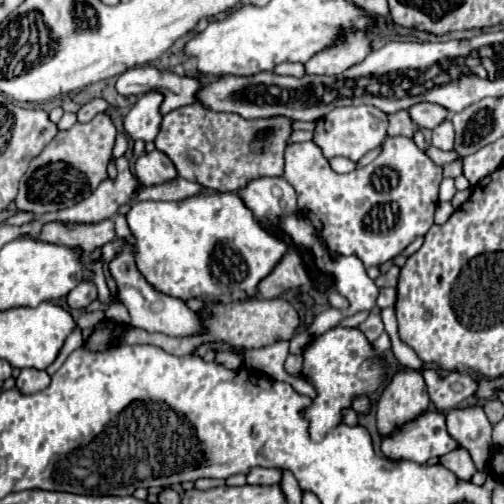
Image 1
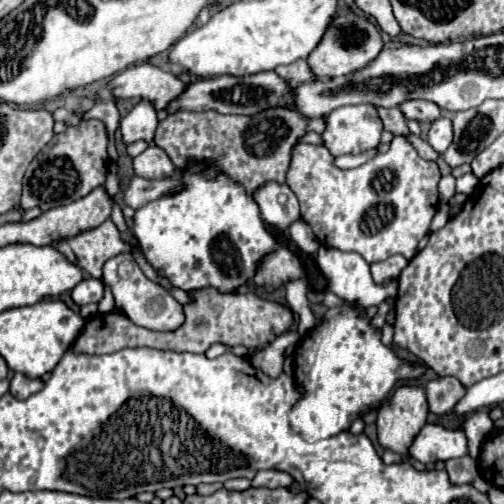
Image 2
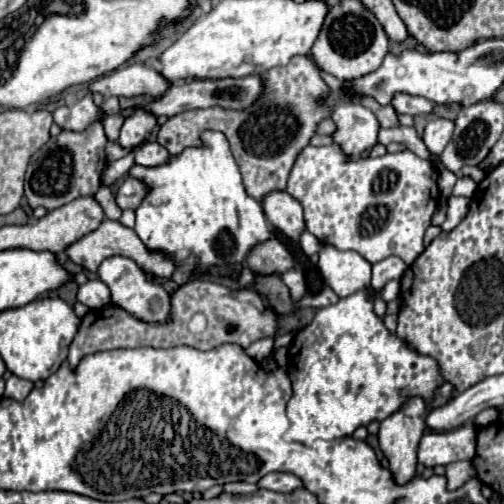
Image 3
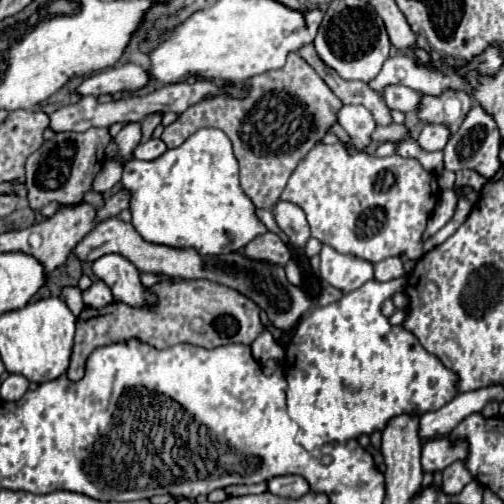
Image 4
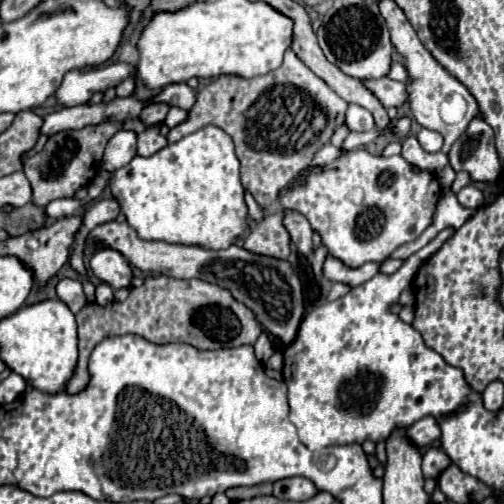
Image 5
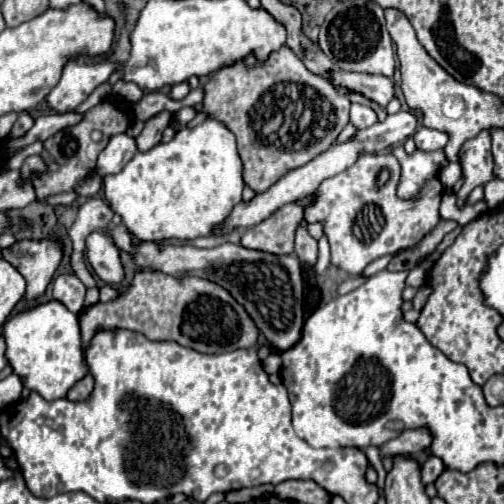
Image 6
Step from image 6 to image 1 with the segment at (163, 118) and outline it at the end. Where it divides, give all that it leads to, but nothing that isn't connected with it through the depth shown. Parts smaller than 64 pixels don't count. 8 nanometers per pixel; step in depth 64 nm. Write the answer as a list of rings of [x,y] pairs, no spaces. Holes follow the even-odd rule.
[[[160,150],[142,154],[136,160],[134,170],[136,176],[142,180],[142,184],[164,184],[164,180],[174,180],[178,176],[172,160]]]

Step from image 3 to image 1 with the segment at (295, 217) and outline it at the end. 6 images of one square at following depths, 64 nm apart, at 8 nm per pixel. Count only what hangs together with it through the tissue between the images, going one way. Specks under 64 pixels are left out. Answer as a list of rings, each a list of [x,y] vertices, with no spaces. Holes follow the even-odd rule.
[[[280,176],[250,180],[244,188],[236,190],[236,194],[258,218],[274,220],[296,212],[296,192],[288,180]]]

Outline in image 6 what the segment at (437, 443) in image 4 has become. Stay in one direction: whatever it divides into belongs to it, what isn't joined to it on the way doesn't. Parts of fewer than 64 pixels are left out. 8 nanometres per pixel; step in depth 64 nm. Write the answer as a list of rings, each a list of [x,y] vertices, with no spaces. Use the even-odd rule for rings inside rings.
[[[428,456],[428,460],[422,464],[422,482],[424,484],[434,482],[442,470],[444,470],[444,462],[438,456]]]

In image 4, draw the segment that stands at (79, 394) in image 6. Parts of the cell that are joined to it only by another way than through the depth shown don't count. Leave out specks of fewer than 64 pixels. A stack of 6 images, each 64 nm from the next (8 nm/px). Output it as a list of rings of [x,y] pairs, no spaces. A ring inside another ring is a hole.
[[[164,280],[162,284],[156,284],[150,290],[154,290],[160,298],[156,308],[136,310],[120,302],[116,306],[106,306],[102,310],[84,308],[84,312],[78,316],[78,322],[76,322],[74,348],[72,348],[70,366],[66,372],[70,380],[82,378],[86,358],[94,348],[100,348],[100,346],[128,342],[136,338],[154,348],[170,348],[180,342],[188,342],[200,348],[216,348],[232,342],[252,344],[254,338],[266,330],[260,320],[260,308],[256,308],[256,304],[248,300],[248,296],[224,284],[216,284],[210,280]],[[196,316],[204,320],[204,326],[200,332],[190,330],[190,322]]]

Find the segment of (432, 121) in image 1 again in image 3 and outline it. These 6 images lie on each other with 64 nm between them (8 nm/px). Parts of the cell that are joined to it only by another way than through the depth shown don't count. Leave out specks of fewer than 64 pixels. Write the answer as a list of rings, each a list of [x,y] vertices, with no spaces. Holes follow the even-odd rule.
[[[396,94],[392,106],[396,108],[398,114],[410,114],[410,116],[426,116],[432,114],[434,108],[430,100],[424,100],[420,96],[408,96],[408,94]]]

